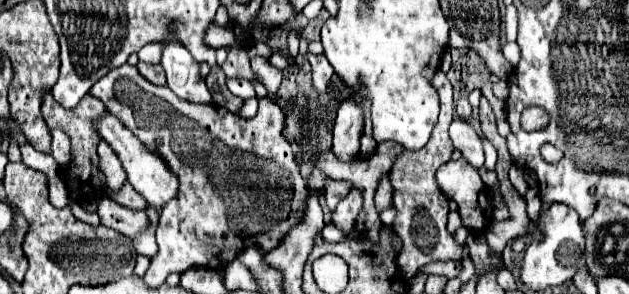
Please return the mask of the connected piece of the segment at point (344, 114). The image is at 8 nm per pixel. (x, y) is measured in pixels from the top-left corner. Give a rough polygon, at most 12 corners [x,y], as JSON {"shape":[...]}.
{"shape":[[343,102],[333,130],[339,160],[360,153],[364,102]]}

